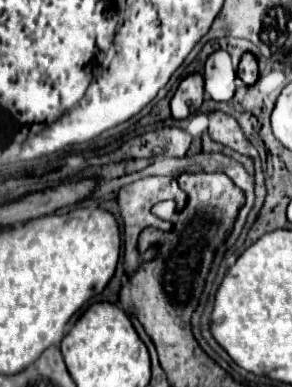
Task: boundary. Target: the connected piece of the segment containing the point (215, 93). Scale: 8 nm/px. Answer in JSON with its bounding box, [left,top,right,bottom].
[204,50,236,102]

